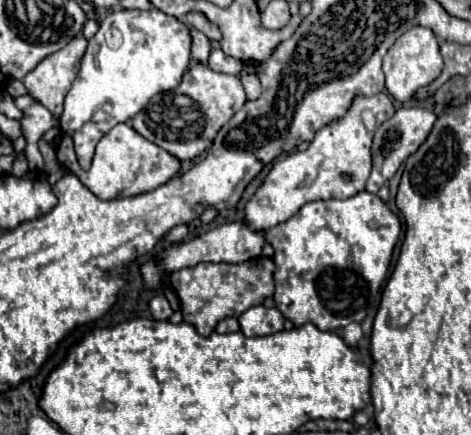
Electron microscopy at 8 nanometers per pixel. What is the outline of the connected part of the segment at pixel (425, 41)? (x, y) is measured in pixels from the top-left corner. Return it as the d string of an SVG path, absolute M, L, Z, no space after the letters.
M413 26L409 32L405 32L397 42L389 48L385 60L383 60L383 72L385 72L385 86L389 94L399 102L409 102L417 88L423 88L431 84L443 70L443 58L439 52L439 40L433 34L433 30L423 26Z

